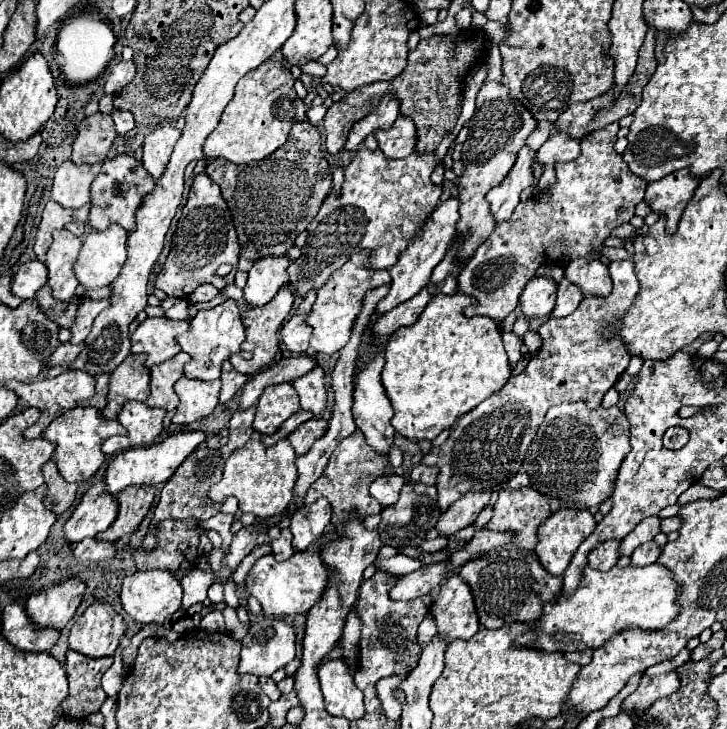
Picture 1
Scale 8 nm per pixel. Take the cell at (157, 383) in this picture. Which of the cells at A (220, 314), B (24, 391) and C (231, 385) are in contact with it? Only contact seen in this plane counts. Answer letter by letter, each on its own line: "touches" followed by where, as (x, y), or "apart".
A: touches (187, 362)
B: apart
C: apart

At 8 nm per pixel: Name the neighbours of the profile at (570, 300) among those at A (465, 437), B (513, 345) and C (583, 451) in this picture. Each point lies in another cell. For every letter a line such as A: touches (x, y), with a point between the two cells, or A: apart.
A: touches (570, 313)
B: apart
C: apart

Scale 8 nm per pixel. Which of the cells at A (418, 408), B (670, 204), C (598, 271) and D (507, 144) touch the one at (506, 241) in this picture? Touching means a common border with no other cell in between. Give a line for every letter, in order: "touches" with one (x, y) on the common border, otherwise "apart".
A: touches (466, 295)
B: touches (645, 191)
C: touches (583, 258)
D: touches (482, 243)

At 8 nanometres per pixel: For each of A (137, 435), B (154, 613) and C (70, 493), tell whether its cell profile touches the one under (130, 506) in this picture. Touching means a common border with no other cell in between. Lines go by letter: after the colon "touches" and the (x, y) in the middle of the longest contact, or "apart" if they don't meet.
A: apart
B: apart
C: apart

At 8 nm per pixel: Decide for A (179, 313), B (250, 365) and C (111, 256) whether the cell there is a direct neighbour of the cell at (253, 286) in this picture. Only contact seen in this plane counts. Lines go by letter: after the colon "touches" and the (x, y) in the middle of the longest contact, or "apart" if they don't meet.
A: apart
B: touches (272, 298)
C: apart

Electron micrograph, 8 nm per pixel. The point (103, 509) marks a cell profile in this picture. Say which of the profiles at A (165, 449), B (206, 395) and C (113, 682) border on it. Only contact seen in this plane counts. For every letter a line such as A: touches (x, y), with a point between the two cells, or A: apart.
A: touches (107, 490)
B: apart
C: apart

